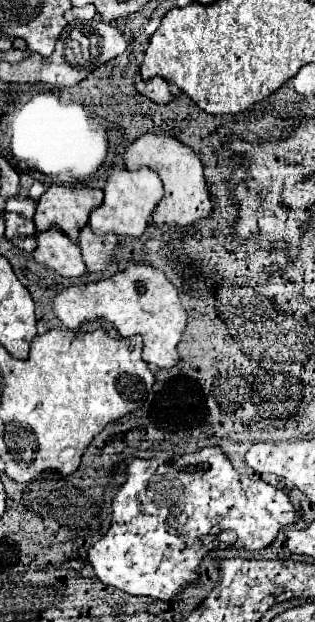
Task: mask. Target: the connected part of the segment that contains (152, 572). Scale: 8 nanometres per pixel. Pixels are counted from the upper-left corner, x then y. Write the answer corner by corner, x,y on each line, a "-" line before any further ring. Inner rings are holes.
205,446
193,454
167,456
167,452
155,454
155,458
129,458
127,480
115,490
113,518
107,534
89,546
87,560
95,570
95,576
127,594
151,596
155,600
173,600
185,582
199,580
201,558
219,542
203,544
199,538
219,532
231,532
239,546
247,550
261,550
271,544
277,532
295,522
295,510
283,490
273,488
263,480
251,480
241,476
231,460
219,446

